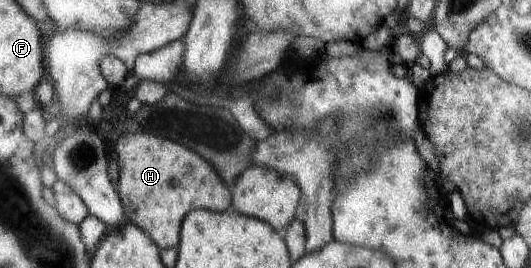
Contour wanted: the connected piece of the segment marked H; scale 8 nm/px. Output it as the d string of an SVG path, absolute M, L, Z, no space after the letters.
M148 132L122 134L116 151L120 165L118 189L128 220L143 228L160 248L179 248L186 216L193 210L228 212L233 188L206 158L164 136Z

